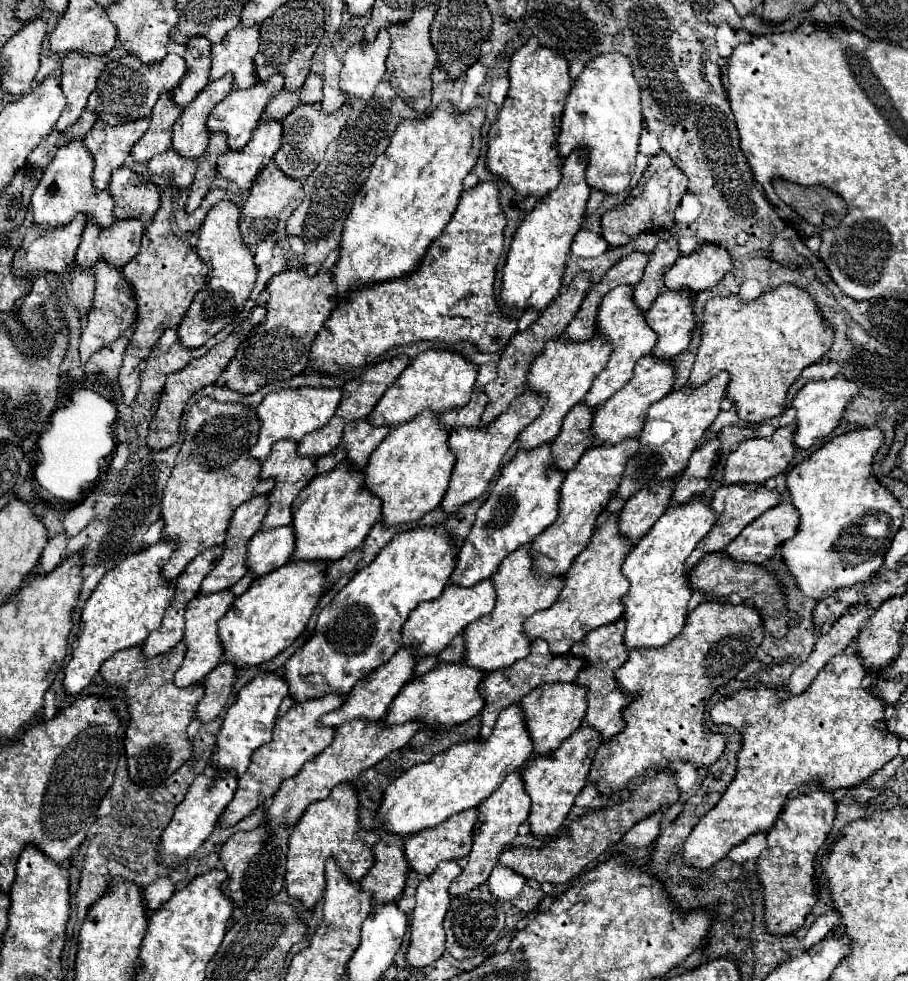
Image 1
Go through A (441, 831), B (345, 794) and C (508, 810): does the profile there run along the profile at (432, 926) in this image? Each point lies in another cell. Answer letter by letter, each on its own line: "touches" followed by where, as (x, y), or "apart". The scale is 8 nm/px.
A: touches (439, 863)
B: apart
C: touches (452, 881)

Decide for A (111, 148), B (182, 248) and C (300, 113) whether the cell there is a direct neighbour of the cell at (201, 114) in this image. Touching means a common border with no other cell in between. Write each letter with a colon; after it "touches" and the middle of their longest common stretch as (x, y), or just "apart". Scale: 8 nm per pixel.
A: apart
B: apart
C: apart

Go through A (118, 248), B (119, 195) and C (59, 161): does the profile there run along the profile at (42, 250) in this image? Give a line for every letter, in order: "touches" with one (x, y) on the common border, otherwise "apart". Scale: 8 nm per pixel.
A: touches (79, 242)
B: apart
C: touches (63, 226)

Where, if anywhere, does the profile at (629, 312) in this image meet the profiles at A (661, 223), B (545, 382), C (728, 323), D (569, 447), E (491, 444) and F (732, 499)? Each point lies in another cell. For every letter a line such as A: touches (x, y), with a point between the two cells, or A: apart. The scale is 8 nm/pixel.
A: apart
B: touches (605, 364)
C: apart
D: touches (587, 404)
E: apart
F: apart

